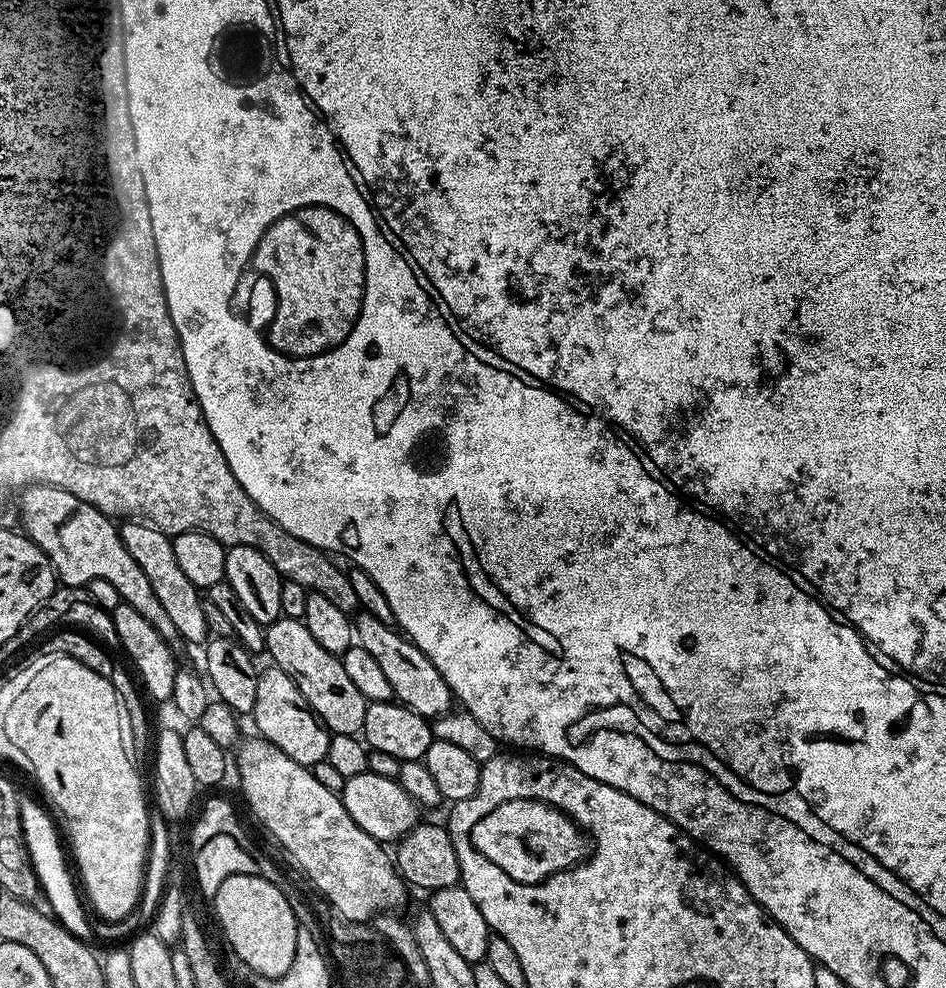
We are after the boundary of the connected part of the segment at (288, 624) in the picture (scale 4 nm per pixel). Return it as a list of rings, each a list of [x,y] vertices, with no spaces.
[[[281,618],[267,625],[264,646],[267,655],[272,655],[271,663],[283,670],[295,682],[298,690],[302,690],[306,702],[315,710],[329,733],[337,737],[363,733],[369,702],[358,692],[357,686],[350,682],[349,675],[343,670],[341,657],[324,649],[311,636],[310,630],[306,630],[303,619]]]

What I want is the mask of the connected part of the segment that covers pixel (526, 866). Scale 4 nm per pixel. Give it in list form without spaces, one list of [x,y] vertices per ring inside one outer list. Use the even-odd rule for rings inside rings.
[[[511,799],[496,806],[471,828],[471,841],[480,854],[519,884],[539,884],[556,872],[579,865],[588,854],[587,835],[564,812],[532,799]]]

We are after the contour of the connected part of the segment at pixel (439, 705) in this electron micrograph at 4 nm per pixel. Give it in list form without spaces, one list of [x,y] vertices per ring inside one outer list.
[[[361,611],[359,615],[354,620],[355,639],[386,674],[386,679],[393,688],[393,697],[405,708],[414,710],[425,718],[442,716],[449,711],[453,707],[454,697],[442,674],[438,674],[434,662],[430,662],[430,658],[426,658],[426,654],[422,654],[422,650],[418,650],[418,646],[392,624],[384,624],[366,611]]]

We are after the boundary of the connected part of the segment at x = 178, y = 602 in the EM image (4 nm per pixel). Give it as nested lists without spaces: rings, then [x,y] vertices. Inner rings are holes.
[[[124,522],[119,525],[119,529],[126,550],[130,550],[130,558],[134,558],[138,566],[142,566],[150,586],[154,586],[154,594],[158,594],[158,602],[162,602],[170,622],[174,622],[174,630],[178,630],[181,641],[185,645],[203,645],[209,639],[210,633],[203,610],[202,592],[178,567],[178,558],[174,558],[172,537],[167,536],[160,528],[153,528],[147,522]]]

